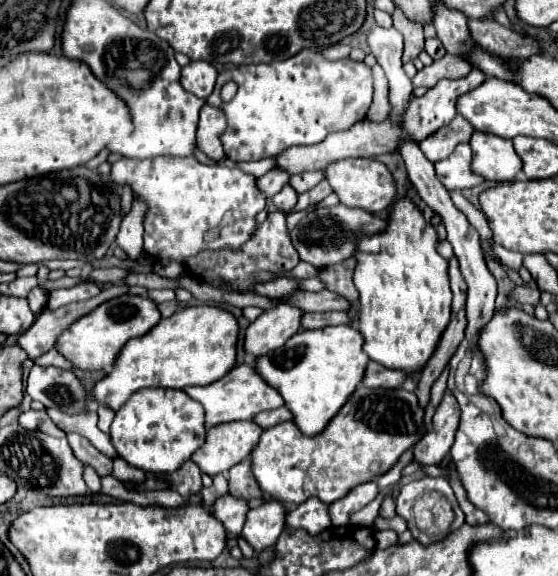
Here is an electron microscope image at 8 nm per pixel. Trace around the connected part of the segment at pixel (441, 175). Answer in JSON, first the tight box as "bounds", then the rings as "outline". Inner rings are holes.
{"bounds":[435,144,483,190],"outline":[[[459,144],[451,156],[435,164],[439,182],[443,182],[447,190],[465,190],[481,184],[483,178],[475,176],[469,164],[471,164],[471,148],[469,144]]]}

